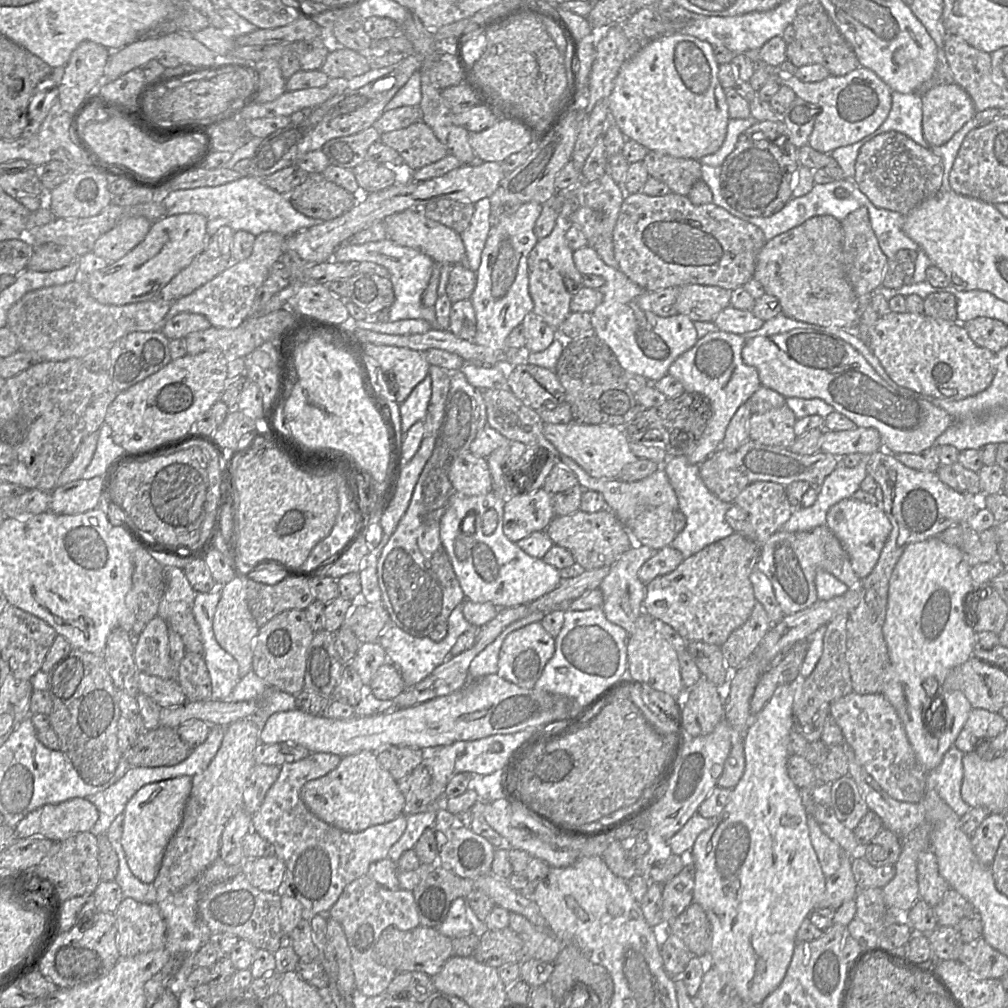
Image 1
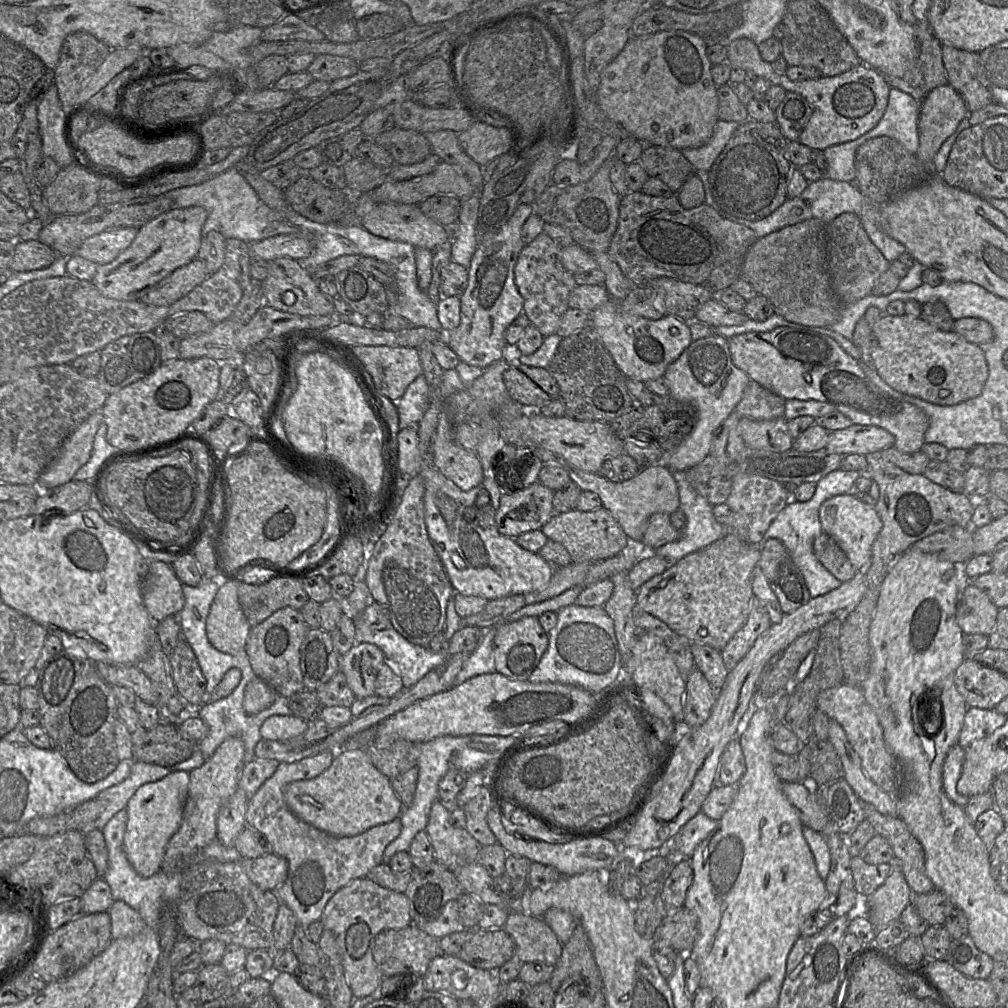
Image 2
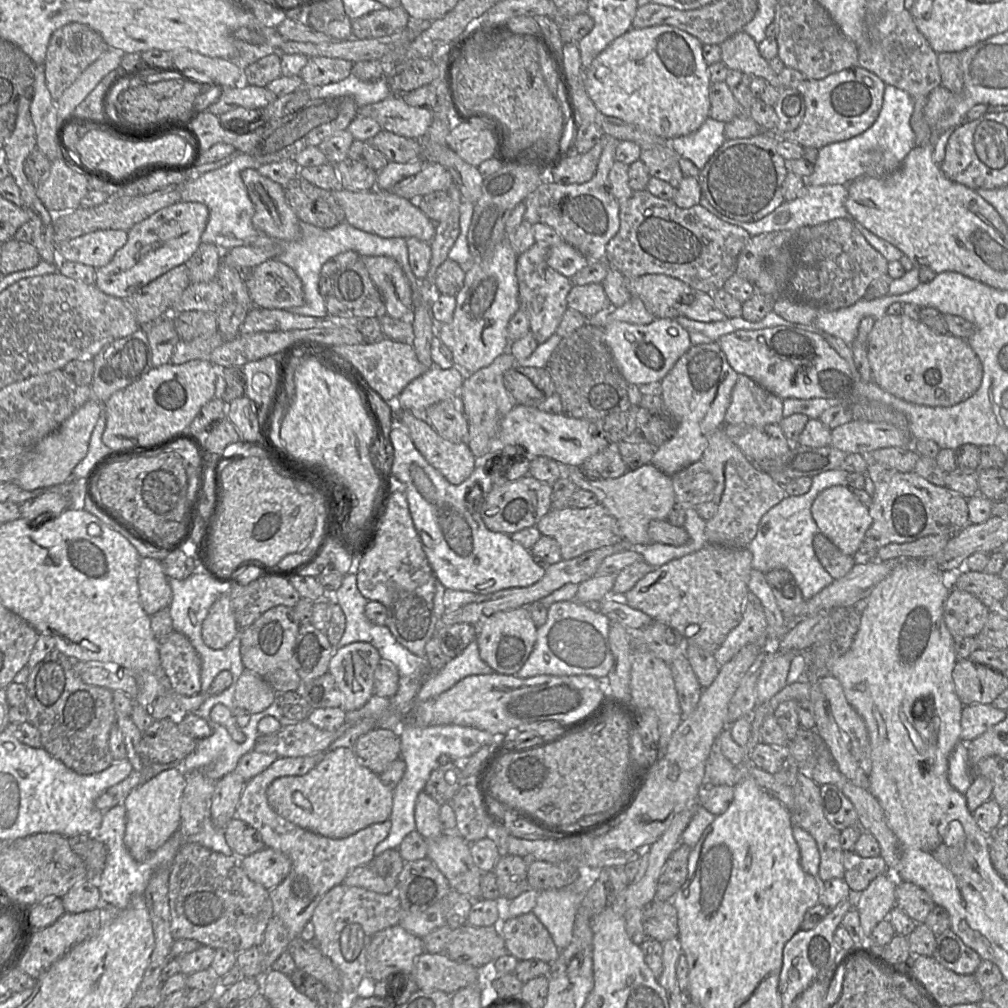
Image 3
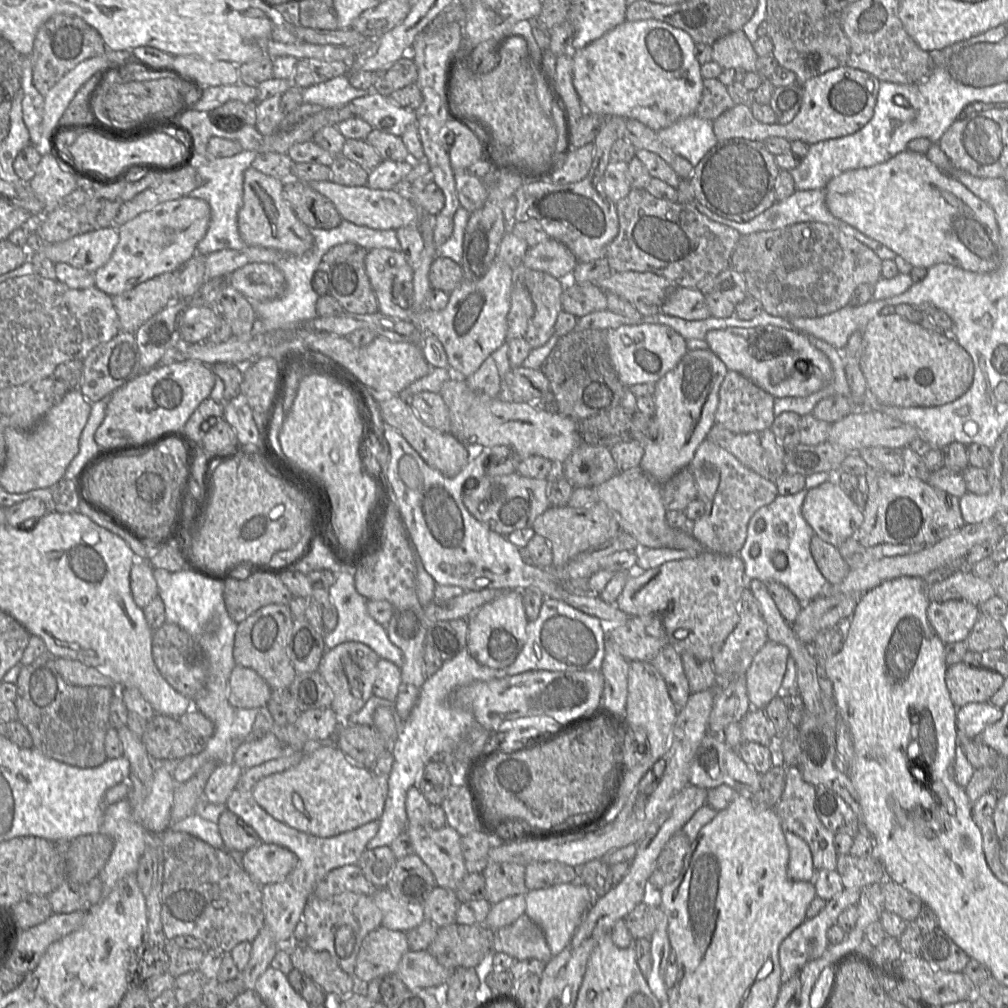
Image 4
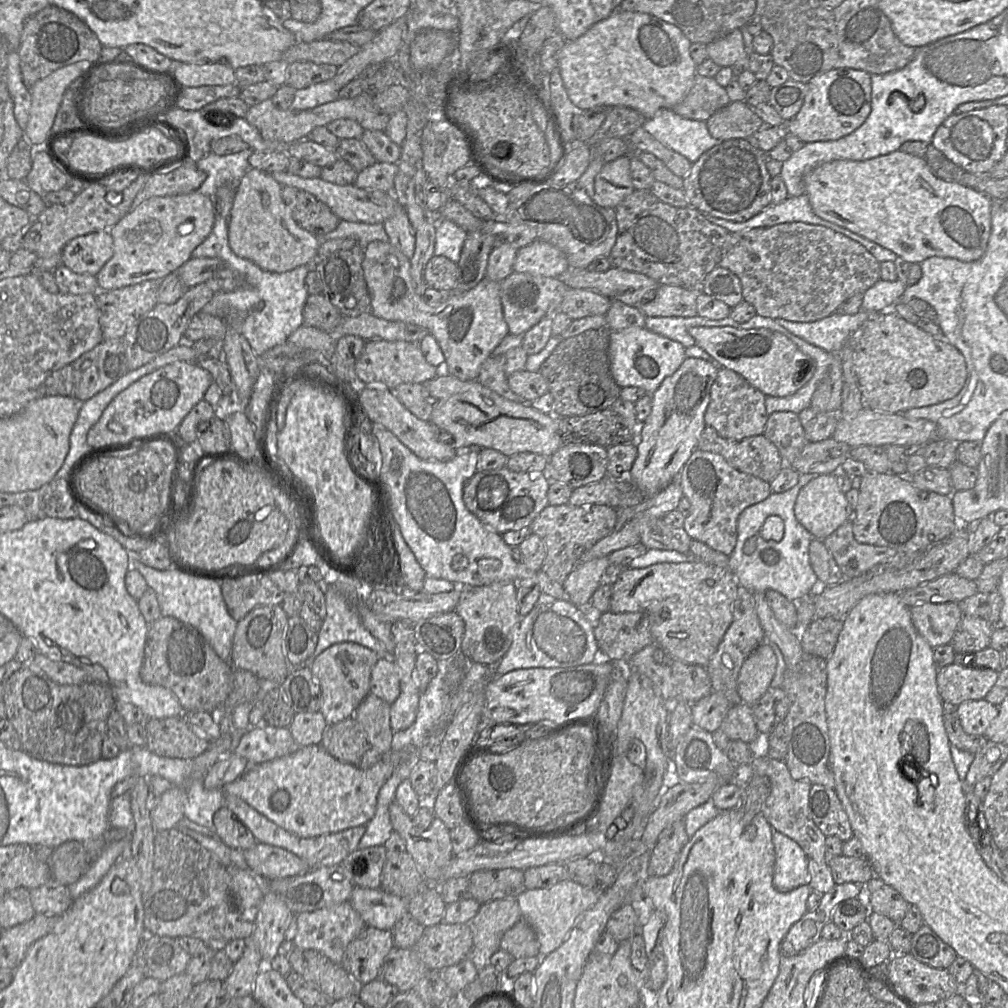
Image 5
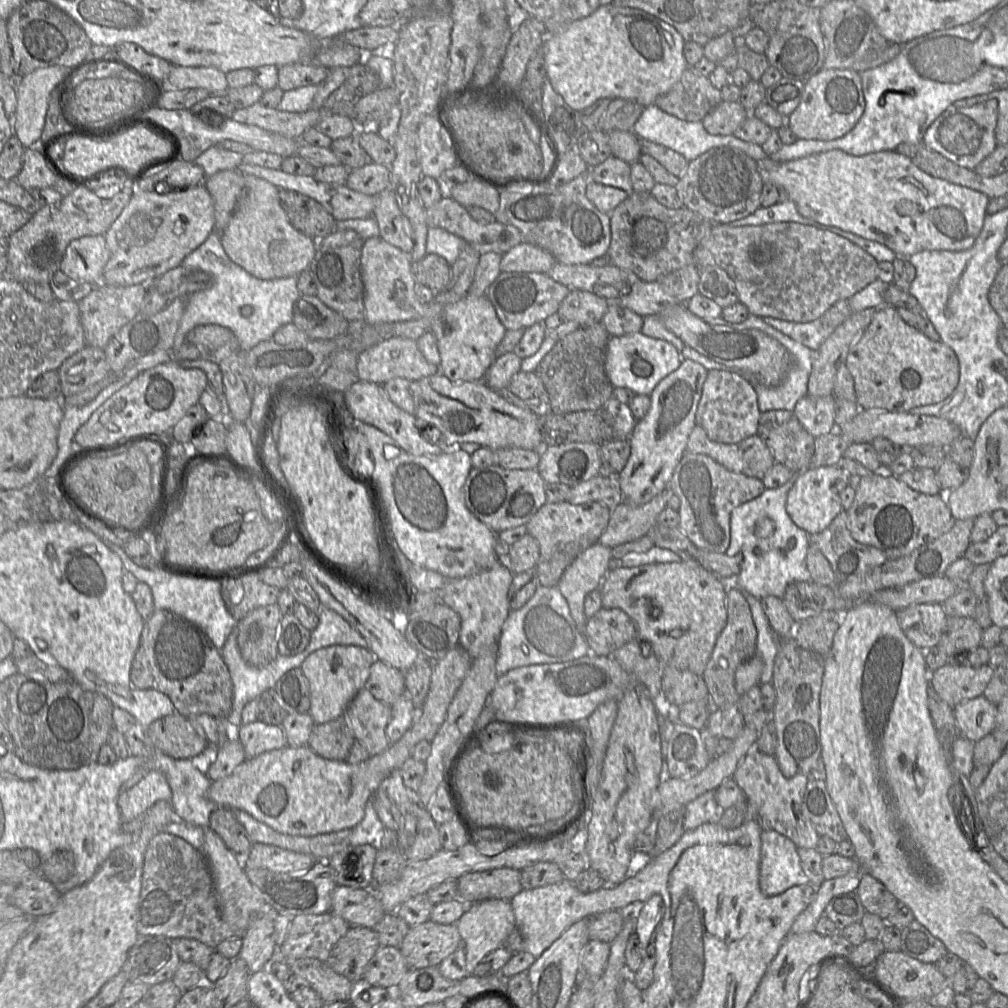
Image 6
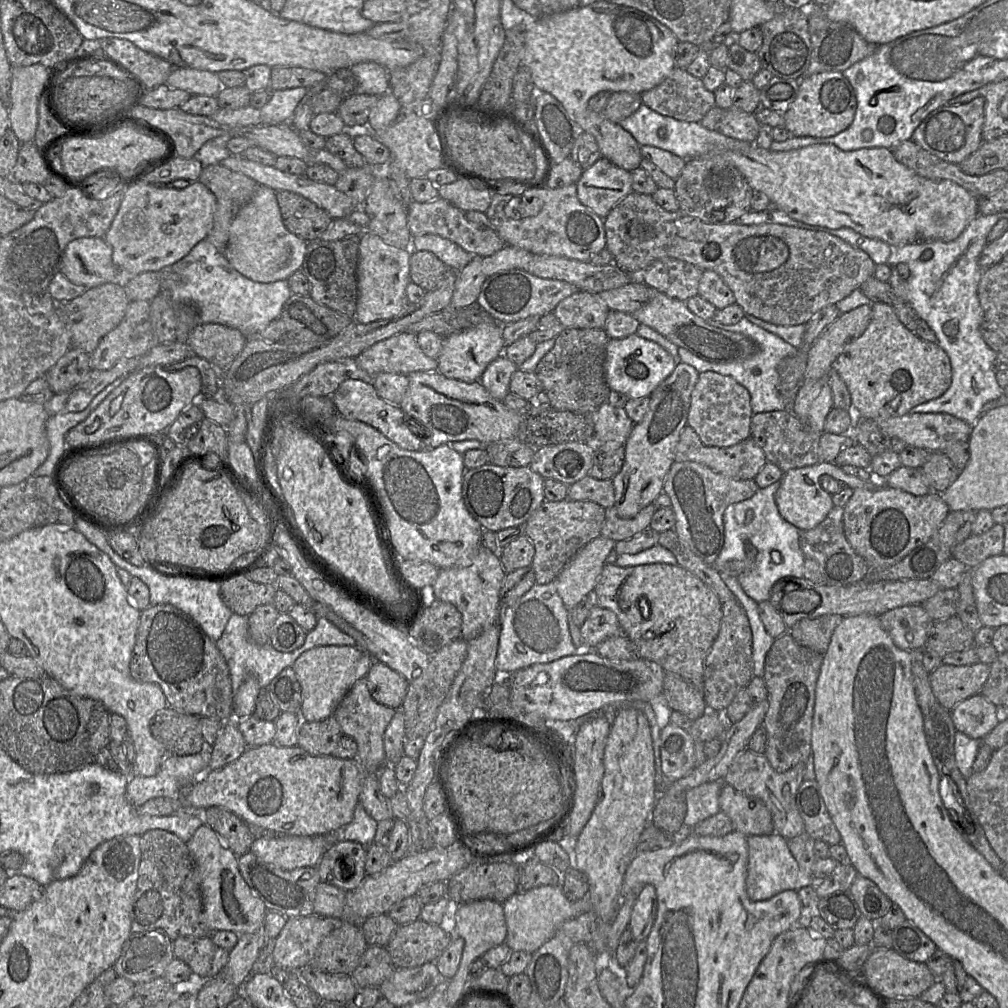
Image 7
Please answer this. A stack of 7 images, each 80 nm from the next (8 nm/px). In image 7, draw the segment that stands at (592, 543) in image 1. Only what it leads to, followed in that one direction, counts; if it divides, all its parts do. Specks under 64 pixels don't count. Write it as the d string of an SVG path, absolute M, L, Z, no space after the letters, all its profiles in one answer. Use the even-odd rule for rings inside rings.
M545 500L524 524L524 535L535 548L531 567L536 583L547 584L554 581L583 546L601 535L606 518L607 510L590 500Z

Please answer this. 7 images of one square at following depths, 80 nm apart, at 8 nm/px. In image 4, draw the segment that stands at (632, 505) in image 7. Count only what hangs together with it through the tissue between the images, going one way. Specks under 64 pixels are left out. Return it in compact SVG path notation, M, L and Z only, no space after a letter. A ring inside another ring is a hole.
M709 348L689 350L678 364L655 384L655 438L644 445L639 467L655 482L664 485L690 464L699 445L715 425L719 389L728 372L726 365Z

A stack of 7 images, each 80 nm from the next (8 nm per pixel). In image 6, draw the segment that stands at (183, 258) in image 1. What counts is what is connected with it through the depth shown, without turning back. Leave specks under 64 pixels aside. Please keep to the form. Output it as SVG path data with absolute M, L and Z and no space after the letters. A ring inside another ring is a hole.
M203 184L167 194L135 190L127 206L104 234L110 258L101 283L151 286L157 278L181 265L214 230L214 203Z

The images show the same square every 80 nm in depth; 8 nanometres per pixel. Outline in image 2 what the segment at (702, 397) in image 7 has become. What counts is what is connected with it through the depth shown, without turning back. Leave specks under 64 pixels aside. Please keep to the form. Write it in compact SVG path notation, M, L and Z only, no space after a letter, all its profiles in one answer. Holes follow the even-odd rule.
M750 379L734 412L741 418L771 420L784 416L785 402L783 397Z

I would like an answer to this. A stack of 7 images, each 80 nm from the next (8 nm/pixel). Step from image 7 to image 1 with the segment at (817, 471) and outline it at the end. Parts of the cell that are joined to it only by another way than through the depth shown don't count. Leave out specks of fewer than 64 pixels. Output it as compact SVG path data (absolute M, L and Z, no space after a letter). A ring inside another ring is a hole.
M852 497L839 501L828 510L825 525L842 544L860 579L866 578L876 566L892 530L892 525L880 505L867 504Z

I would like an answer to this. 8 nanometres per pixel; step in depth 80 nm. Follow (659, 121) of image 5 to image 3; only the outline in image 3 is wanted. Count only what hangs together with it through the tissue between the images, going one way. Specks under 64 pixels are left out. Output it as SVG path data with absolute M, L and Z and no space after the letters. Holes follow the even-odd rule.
M708 117L693 133L668 139L669 145L681 157L690 160L700 171L725 142L725 123Z

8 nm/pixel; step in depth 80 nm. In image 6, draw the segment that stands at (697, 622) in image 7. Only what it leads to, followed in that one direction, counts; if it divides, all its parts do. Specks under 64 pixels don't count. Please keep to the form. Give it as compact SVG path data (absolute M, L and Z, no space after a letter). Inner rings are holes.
M695 562L652 563L609 569L600 586L603 608L624 611L633 621L637 638L649 642L663 666L703 676L716 640L727 622L727 583Z

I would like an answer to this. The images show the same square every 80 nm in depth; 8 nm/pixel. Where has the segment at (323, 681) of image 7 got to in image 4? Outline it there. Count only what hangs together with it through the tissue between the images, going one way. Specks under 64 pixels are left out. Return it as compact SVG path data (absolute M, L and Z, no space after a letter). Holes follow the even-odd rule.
M354 641L341 643L332 649L327 649L324 653L318 672L333 691L334 698L330 708L340 721L348 721L351 716L364 707L373 695L375 667L379 659L378 655L369 646Z

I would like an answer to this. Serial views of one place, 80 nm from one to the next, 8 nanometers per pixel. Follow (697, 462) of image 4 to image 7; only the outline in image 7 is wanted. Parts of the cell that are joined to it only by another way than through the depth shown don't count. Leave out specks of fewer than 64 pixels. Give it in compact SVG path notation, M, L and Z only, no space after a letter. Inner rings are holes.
M692 461L674 462L663 485L663 492L670 497L675 513L676 534L688 549L708 565L713 565L724 544L725 509L730 504L751 498L758 489L753 479L733 479Z

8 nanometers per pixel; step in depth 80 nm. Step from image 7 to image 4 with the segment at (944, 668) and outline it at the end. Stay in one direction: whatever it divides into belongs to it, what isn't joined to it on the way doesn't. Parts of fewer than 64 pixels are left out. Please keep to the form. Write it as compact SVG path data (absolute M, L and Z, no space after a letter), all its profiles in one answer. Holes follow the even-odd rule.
M963 662L948 666L945 676L951 700L957 708L969 703L989 702L1004 680L996 671Z

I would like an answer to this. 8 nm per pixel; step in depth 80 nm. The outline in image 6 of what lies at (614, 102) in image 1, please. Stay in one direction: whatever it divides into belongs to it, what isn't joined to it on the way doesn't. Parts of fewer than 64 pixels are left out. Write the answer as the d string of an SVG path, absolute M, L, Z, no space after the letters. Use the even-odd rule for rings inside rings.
M600 4L592 14L585 18L575 20L563 32L558 34L547 34L543 43L546 78L550 81L553 89L563 97L567 105L579 112L582 112L601 98L630 99L646 107L654 104L658 96L669 91L671 87L680 80L683 72L689 68L683 54L684 44L684 38L673 26L643 10L630 7L617 7L613 4Z

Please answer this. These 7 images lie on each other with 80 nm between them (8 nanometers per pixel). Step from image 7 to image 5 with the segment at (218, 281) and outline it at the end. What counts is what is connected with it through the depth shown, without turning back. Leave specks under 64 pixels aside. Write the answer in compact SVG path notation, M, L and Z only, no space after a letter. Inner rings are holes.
M217 214L210 234L194 249L192 258L217 258L243 277L241 287L234 291L216 292L200 312L217 316L224 321L230 313L238 313L243 318L242 335L257 356L284 344L303 325L303 308L309 296L305 278L310 270L316 270L315 259L309 265L299 266L289 272L264 271L253 262L234 254L228 242L228 218Z

